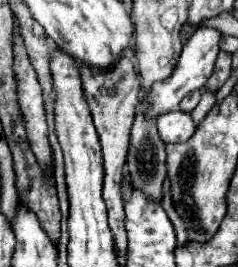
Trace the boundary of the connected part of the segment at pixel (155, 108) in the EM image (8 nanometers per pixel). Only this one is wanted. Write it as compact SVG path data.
M202 25L188 39L188 43L184 43L184 49L182 49L182 55L178 59L178 65L176 65L174 73L166 81L154 83L154 87L152 87L152 95L150 95L152 109L148 111L148 117L150 119L154 119L154 117L158 117L162 113L168 113L172 107L176 107L182 101L182 97L186 97L188 93L204 87L204 83L208 81L208 77L214 71L214 63L216 63L216 57L220 53L220 47L218 47L218 39L220 37L222 37L222 33L218 33L218 29L212 29L212 27L204 27Z

